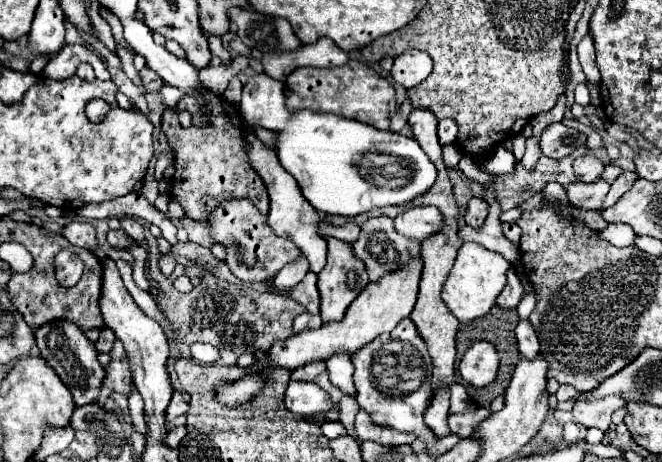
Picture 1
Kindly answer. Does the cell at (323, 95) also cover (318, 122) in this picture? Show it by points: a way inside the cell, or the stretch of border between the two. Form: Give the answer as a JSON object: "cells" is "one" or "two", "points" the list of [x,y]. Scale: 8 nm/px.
{"cells":"two","points":[[283,82],[286,107],[292,113],[300,111],[333,113],[338,117],[359,121],[379,130],[389,130]]}

